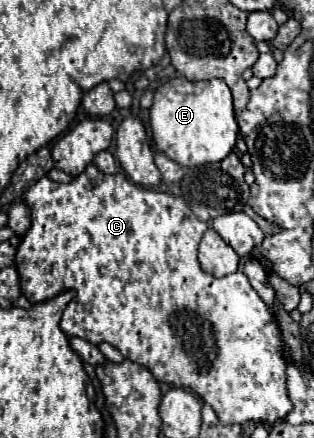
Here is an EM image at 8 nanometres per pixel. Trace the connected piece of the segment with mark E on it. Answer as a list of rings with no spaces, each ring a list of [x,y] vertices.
[[[173,78],[161,84],[155,90],[155,100],[149,110],[149,116],[157,148],[165,156],[187,168],[221,162],[233,150],[239,132],[233,114],[231,90],[221,78],[205,82],[189,82],[185,78]]]

